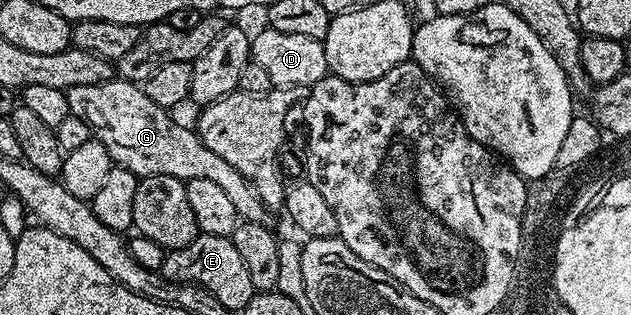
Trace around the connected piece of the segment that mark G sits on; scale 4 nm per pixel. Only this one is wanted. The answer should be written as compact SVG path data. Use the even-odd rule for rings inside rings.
M114 77L98 85L76 85L67 92L71 114L82 117L92 130L93 136L106 145L113 164L125 167L137 177L146 175L169 175L185 181L205 179L214 181L230 197L237 216L250 223L269 222L269 208L258 197L258 193L227 161L222 161L218 153L206 149L199 134L191 126L183 127L171 119L165 108L154 105L146 97L144 89L137 83L121 77Z

